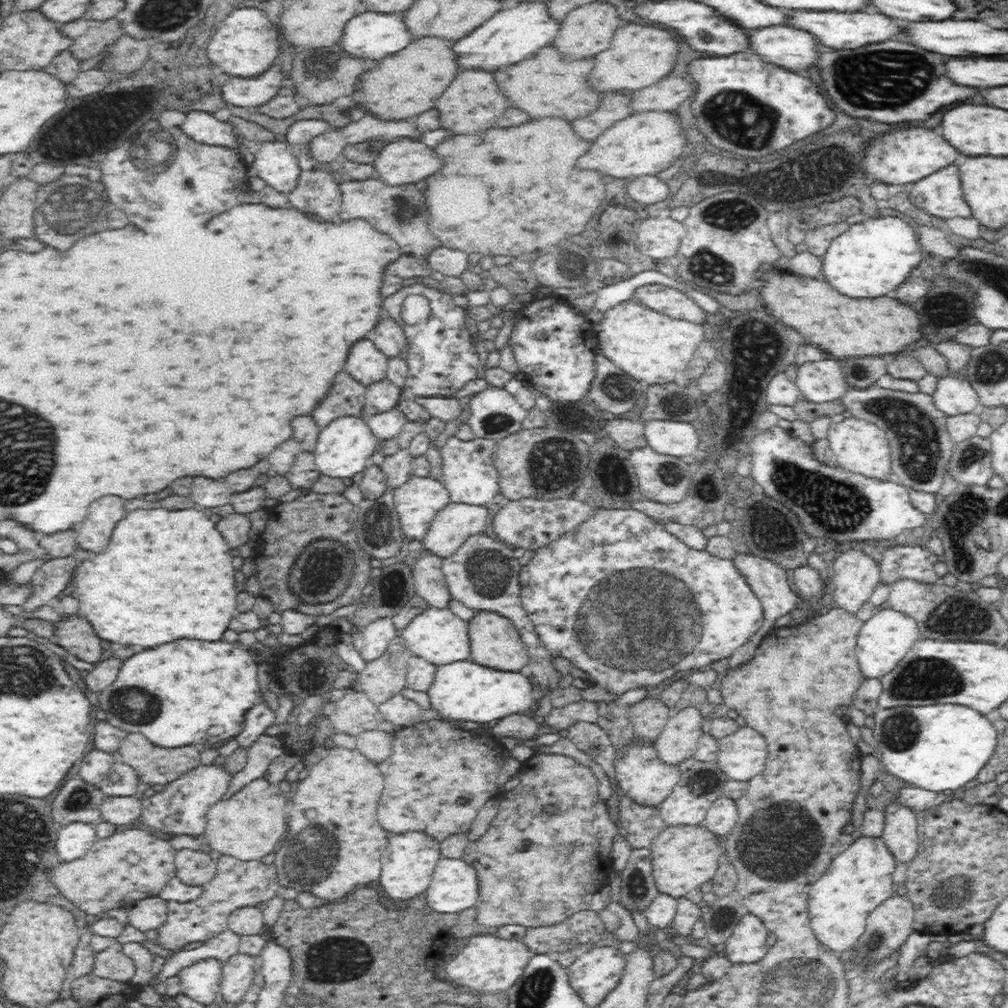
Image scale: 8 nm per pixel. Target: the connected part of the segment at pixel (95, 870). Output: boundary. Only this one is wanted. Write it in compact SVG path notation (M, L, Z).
M136 826L136 828L132 828L132 830L124 830L124 832L120 832L120 834L116 833L113 834L113 836L111 837L106 837L98 840L98 842L96 842L96 844L92 846L92 850L90 850L90 856L92 856L92 860L94 860L94 862L88 862L88 860L86 860L86 858L82 856L82 858L77 858L76 860L74 860L74 862L66 861L64 862L64 864L60 864L58 868L54 868L54 878L52 878L52 882L54 882L54 884L56 884L56 888L58 888L58 890L60 890L60 892L62 892L62 894L64 894L64 896L66 896L66 898L70 900L70 902L72 902L72 904L77 906L80 910L88 914L93 914L94 916L98 915L102 917L102 912L107 911L102 910L102 908L110 908L110 906L114 906L114 904L116 904L116 902L114 902L114 898L128 898L128 900L140 900L148 897L159 896L162 888L164 888L164 886L166 886L166 884L168 884L168 882L170 882L170 880L172 880L172 878L175 876L174 870L176 851L177 850L174 849L172 845L170 845L169 841L161 838L160 835L158 835L154 831Z

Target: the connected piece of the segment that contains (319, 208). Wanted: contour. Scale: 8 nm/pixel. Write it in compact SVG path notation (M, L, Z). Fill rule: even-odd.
M302 170L298 184L287 193L289 206L308 214L314 222L332 222L342 206L341 191L335 179L326 170Z

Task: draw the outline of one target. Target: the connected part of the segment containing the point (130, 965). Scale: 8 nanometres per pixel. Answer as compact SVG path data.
M115 940L107 950L95 954L93 973L96 977L118 983L131 983L136 974L136 964L123 954L123 946Z

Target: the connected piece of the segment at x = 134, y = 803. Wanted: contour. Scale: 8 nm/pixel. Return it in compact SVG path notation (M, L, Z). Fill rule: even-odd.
M104 796L99 809L101 820L116 826L138 822L142 816L142 803L138 796Z

